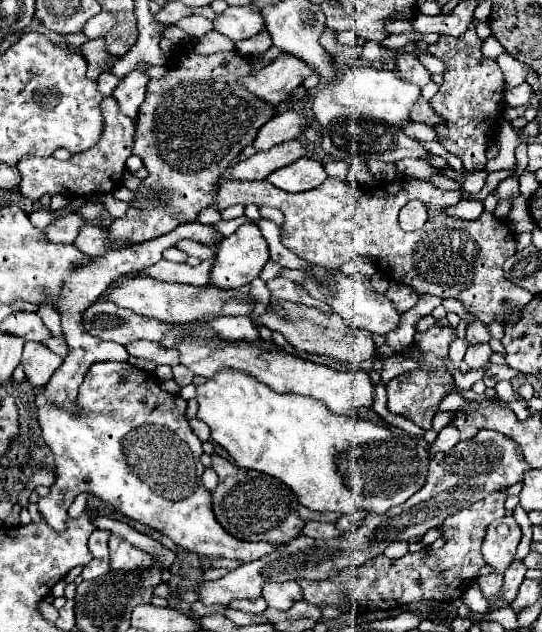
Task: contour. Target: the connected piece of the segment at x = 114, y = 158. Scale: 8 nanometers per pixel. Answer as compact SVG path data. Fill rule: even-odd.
M113 97L103 99L101 113L105 119L105 129L99 143L89 151L71 155L71 159L67 161L57 161L55 157L25 157L17 163L17 169L21 171L21 193L25 197L35 201L43 195L53 196L55 193L63 193L63 195L73 195L77 191L109 193L115 189L115 185L121 185L125 159L131 155L135 121L117 109L117 103Z

